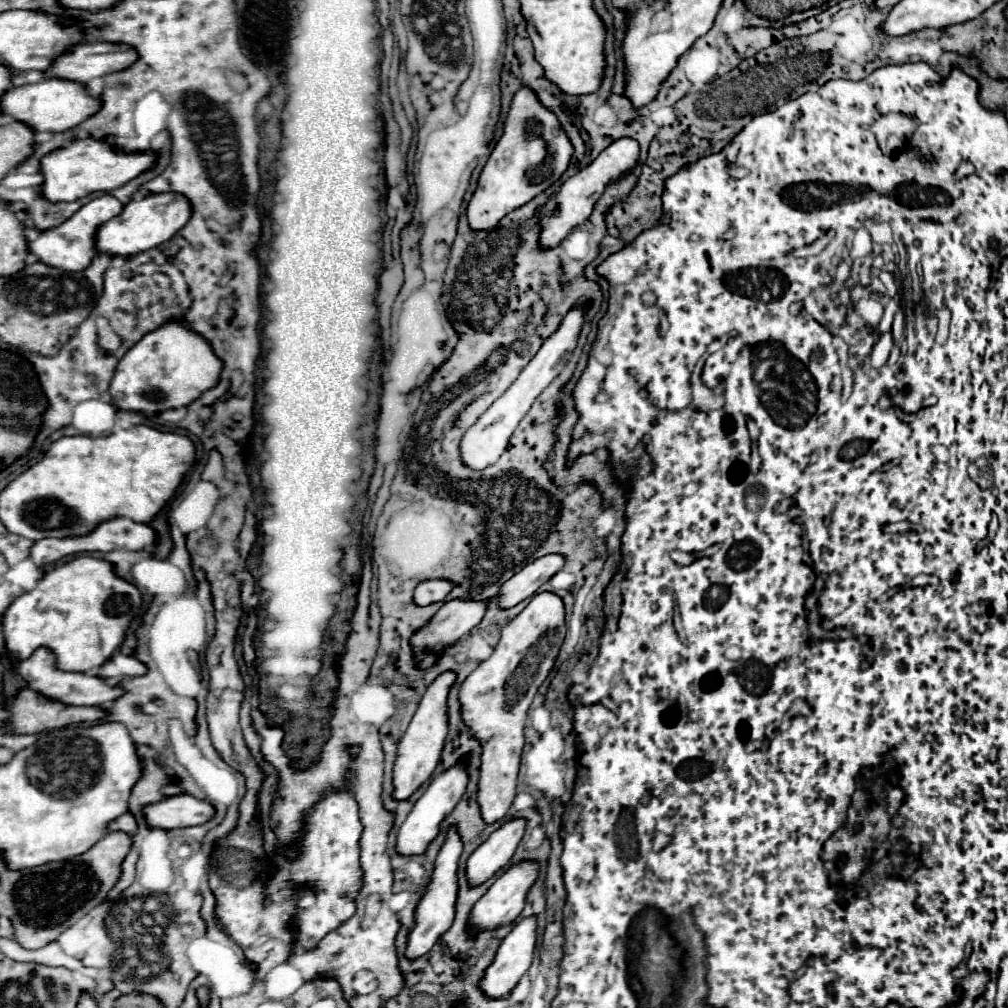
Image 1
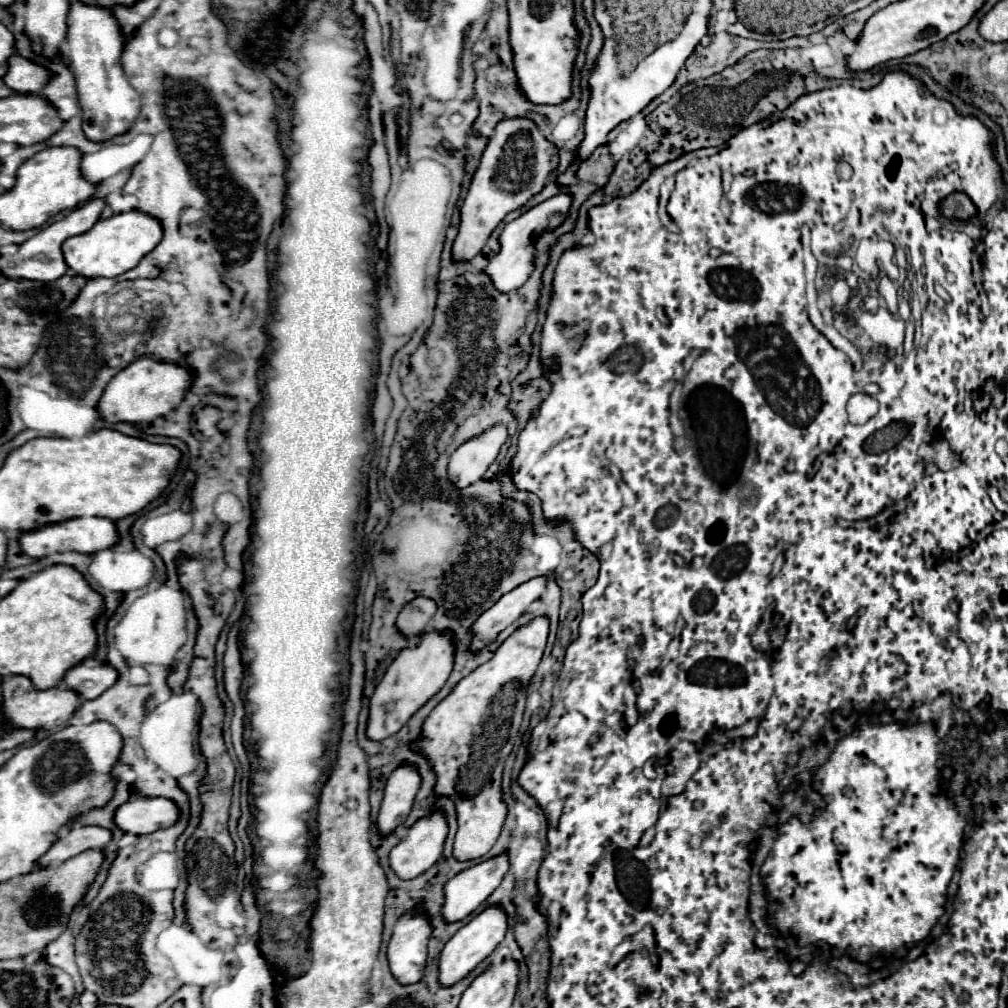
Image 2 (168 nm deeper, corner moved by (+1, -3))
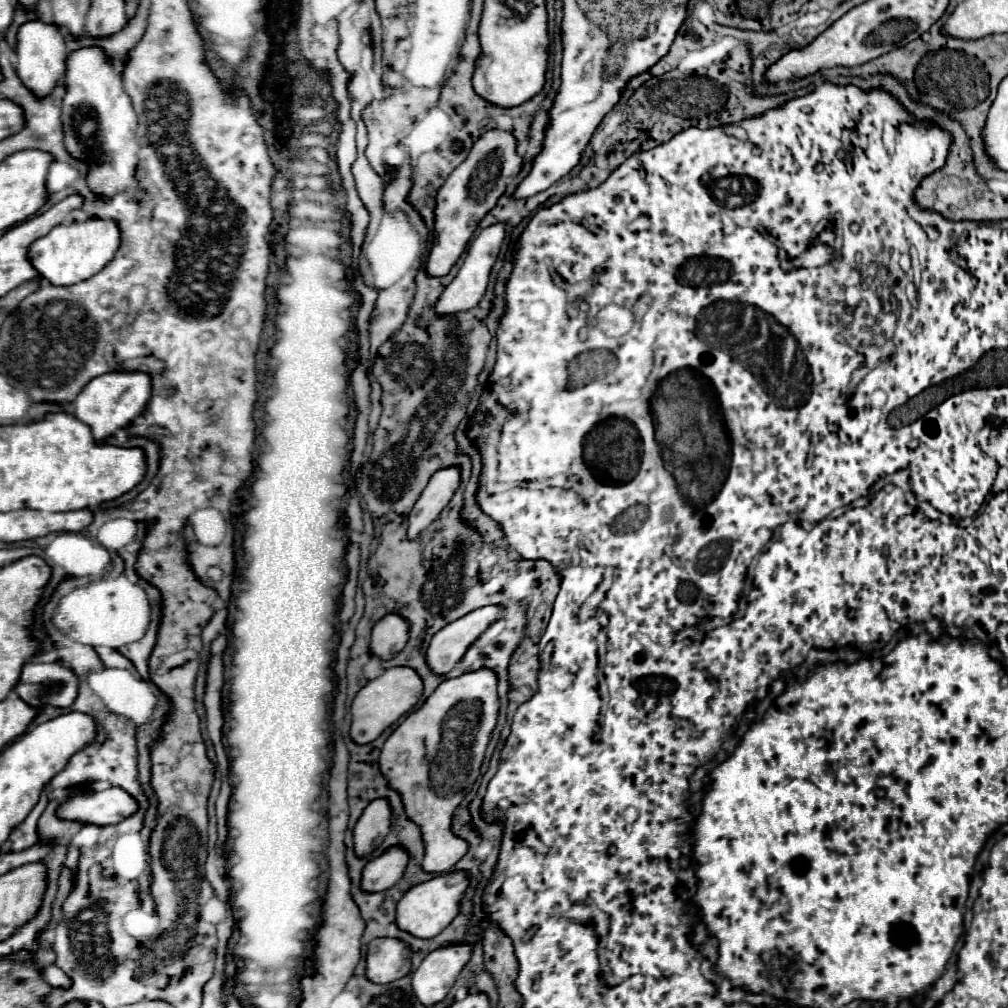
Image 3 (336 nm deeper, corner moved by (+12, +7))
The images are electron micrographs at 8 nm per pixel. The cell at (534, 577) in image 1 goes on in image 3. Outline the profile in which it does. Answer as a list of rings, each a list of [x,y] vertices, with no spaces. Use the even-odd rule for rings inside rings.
[[[500,606],[478,608],[436,632],[426,650],[426,664],[430,670],[436,676],[448,674],[466,654],[468,646],[498,618],[500,610]]]

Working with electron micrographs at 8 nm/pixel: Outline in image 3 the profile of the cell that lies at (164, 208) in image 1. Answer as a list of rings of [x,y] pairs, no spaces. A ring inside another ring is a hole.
[[[90,218],[84,222],[54,226],[46,236],[30,244],[28,256],[30,264],[34,264],[34,268],[38,270],[40,278],[48,280],[54,286],[72,286],[100,272],[112,260],[118,246],[120,246],[120,230],[116,222]]]

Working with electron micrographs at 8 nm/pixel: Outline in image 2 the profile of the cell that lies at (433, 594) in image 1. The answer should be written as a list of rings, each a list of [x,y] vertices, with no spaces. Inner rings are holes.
[[[413,598],[413,602],[407,602],[399,612],[397,626],[409,638],[419,636],[427,628],[435,610],[437,604],[431,598]]]

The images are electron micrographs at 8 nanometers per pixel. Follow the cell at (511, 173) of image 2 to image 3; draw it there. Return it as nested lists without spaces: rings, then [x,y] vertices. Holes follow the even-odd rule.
[[[488,130],[474,144],[468,158],[448,176],[448,180],[436,192],[434,206],[434,244],[426,262],[426,274],[440,278],[450,272],[460,254],[466,250],[478,222],[496,206],[504,194],[508,178],[518,174],[522,156],[516,152],[516,140],[512,132]]]

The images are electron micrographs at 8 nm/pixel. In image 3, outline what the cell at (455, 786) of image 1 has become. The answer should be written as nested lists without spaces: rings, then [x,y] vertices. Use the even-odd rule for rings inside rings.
[[[390,848],[386,854],[374,858],[370,864],[366,864],[360,888],[370,894],[392,888],[402,878],[406,864],[408,864],[406,850]]]

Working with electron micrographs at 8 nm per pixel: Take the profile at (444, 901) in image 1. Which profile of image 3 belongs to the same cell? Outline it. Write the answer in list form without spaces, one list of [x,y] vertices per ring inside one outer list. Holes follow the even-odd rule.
[[[376,938],[366,952],[366,978],[388,984],[410,974],[410,948],[394,938]]]

